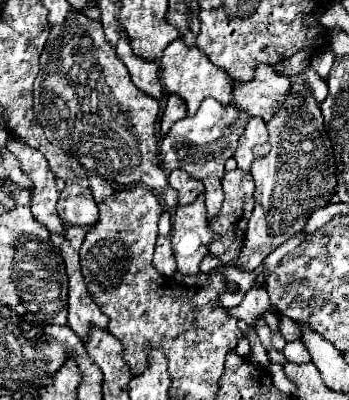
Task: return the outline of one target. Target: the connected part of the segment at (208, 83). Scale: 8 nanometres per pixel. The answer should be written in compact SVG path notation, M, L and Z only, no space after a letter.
M176 39L172 41L162 57L160 57L160 79L164 85L164 91L168 95L178 95L184 103L186 103L186 111L188 117L194 117L194 113L198 111L198 105L206 99L206 97L214 97L216 101L220 101L222 105L230 103L230 95L232 95L232 81L228 79L228 73L224 69L218 69L216 65L212 65L208 61L208 57L196 49L196 47L188 47L184 45L184 41Z

